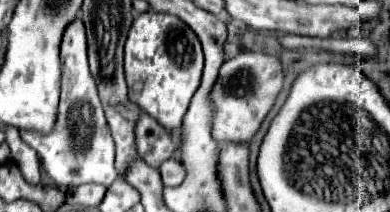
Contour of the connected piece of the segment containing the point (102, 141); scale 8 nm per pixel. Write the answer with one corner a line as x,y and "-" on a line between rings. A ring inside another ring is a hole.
81,18
67,26
61,42
61,102
57,110
57,120
51,132
43,134
37,130
19,130
23,142
27,142
39,156
39,162
55,186
81,186
81,184
101,184
105,188
117,178
113,168
115,144
107,128
103,108
97,96
95,80
87,64
87,40

